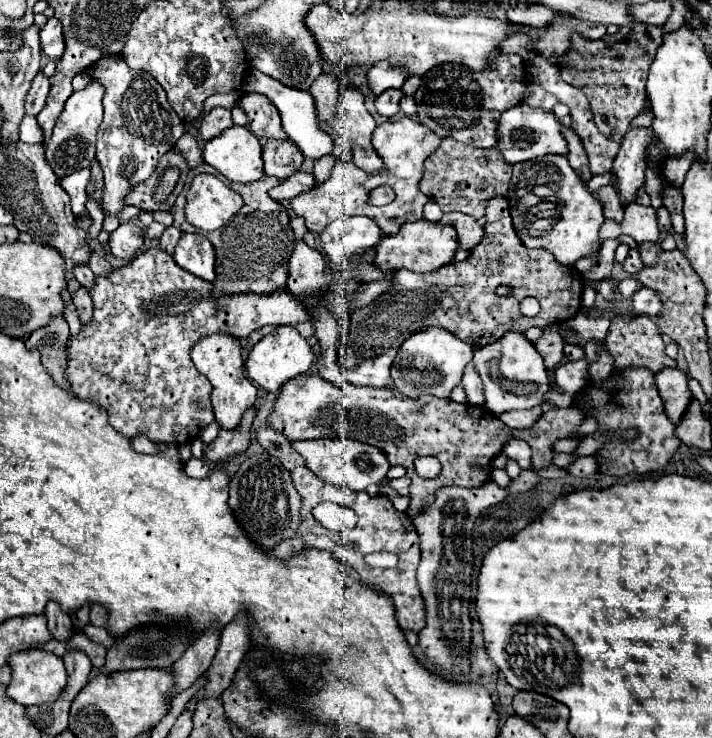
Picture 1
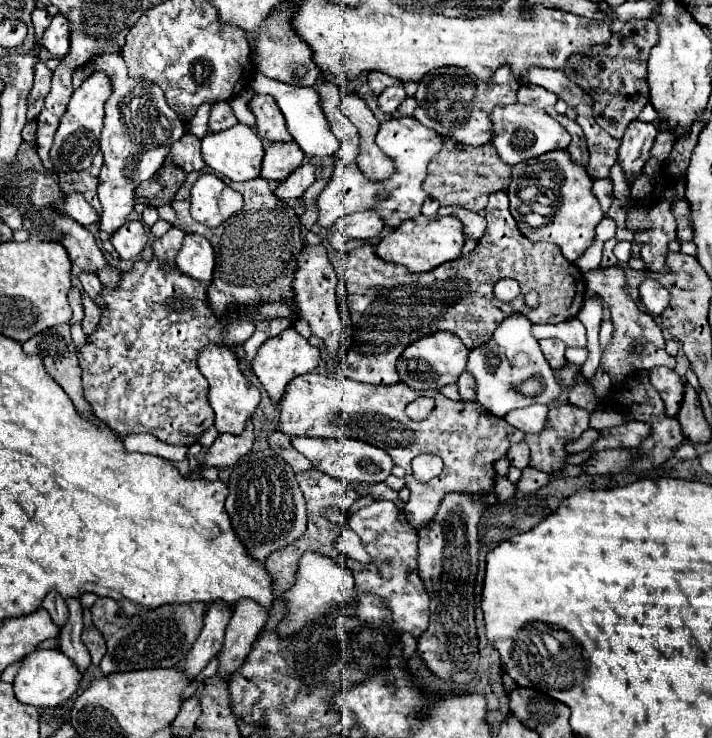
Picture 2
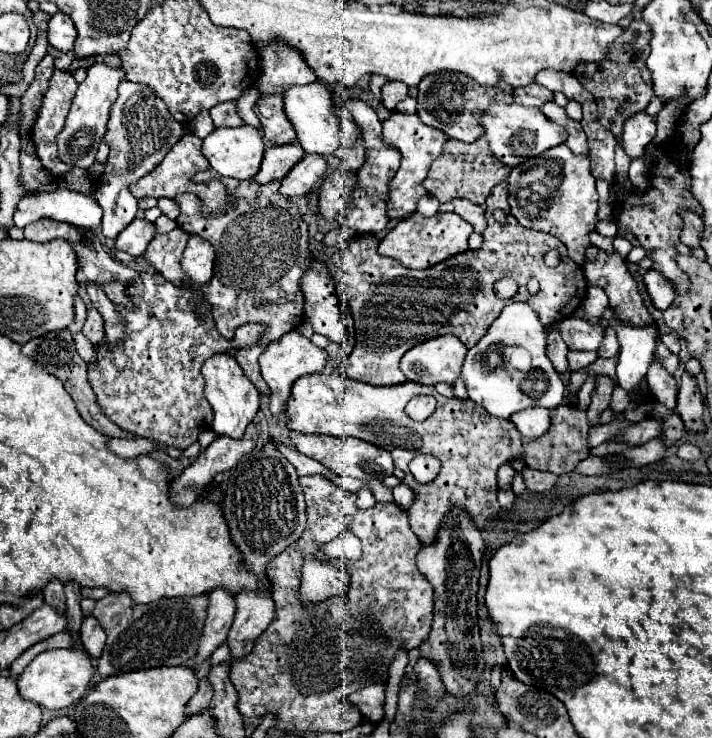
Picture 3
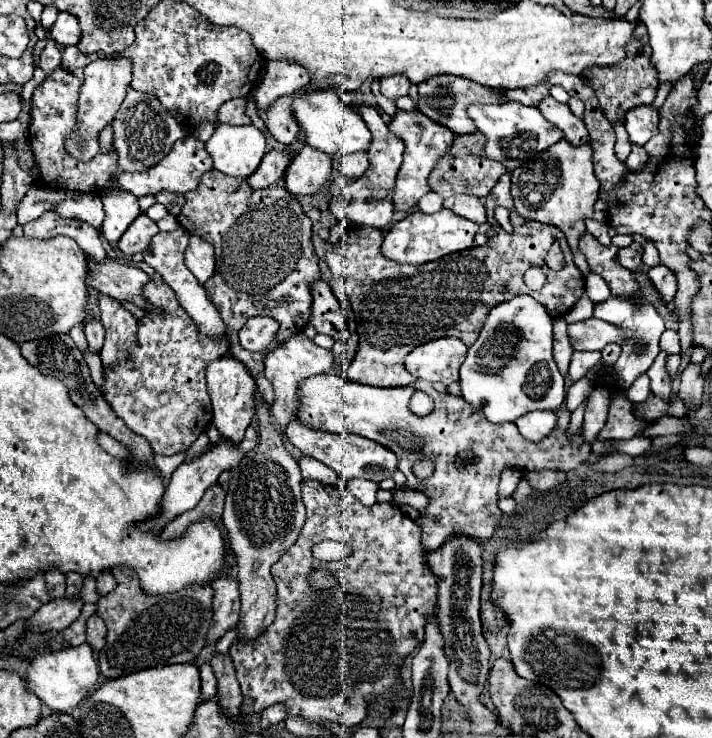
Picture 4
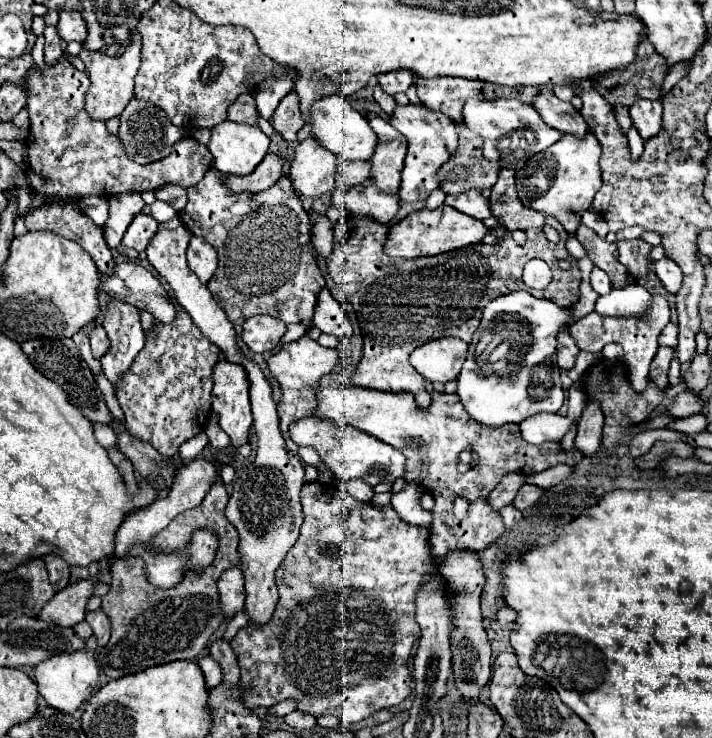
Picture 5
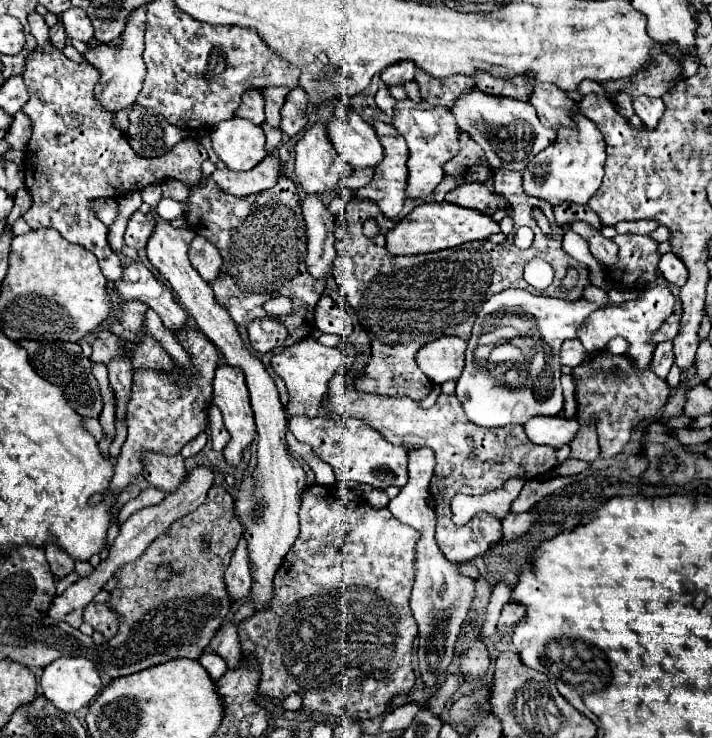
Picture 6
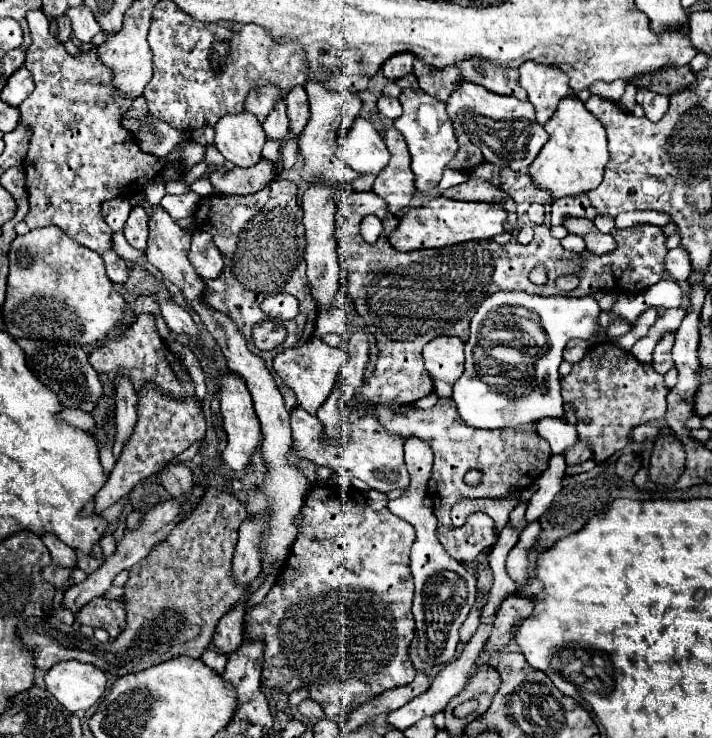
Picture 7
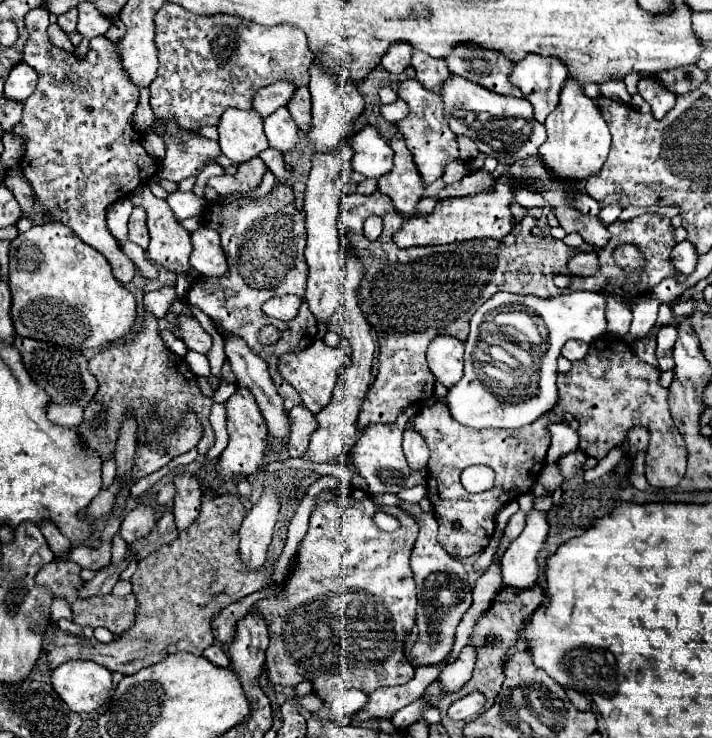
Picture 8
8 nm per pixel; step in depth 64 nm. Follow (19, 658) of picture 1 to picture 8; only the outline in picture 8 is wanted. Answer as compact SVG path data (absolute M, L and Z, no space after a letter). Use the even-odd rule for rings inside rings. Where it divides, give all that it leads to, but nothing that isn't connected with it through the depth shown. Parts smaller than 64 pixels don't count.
M70 660L50 672L54 692L76 714L98 710L112 694L112 672L96 662Z

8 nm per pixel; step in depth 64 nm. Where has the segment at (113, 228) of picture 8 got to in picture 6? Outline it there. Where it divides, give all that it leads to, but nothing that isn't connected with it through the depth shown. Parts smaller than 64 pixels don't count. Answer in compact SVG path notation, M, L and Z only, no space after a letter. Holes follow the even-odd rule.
M98 198L98 200L94 200L92 202L92 210L94 210L96 218L102 224L106 224L106 226L110 226L112 220L116 218L116 202L112 198Z

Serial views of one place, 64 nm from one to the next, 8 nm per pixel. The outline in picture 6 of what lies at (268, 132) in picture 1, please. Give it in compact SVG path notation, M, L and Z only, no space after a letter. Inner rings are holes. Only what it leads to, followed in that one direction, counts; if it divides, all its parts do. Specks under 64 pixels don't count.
M302 88L290 90L280 110L280 116L282 116L280 130L290 138L296 136L306 126L306 96Z

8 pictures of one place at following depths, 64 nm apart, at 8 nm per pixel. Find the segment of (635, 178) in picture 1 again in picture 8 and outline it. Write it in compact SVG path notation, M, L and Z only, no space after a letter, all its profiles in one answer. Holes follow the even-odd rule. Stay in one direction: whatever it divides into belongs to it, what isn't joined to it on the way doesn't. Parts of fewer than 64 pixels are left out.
M644 78L638 82L638 94L650 104L652 108L652 116L656 120L660 120L674 104L676 96L672 92L664 92L664 88L660 88L660 84L656 84L654 78Z

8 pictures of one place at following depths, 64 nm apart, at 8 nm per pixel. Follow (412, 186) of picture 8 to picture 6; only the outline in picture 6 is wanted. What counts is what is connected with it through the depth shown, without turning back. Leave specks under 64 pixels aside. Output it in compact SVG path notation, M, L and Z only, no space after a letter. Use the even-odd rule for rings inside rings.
M374 120L374 130L376 130L376 134L378 134L378 140L380 140L382 148L384 148L384 160L382 160L380 164L376 164L372 182L366 184L364 188L358 188L358 190L354 192L354 198L356 198L356 200L372 200L374 204L378 204L380 212L382 212L386 218L394 220L394 218L400 214L400 210L402 210L402 206L404 206L404 202L406 202L406 198L404 198L404 184L406 184L406 176L408 176L408 170L406 170L408 146L406 146L406 140L404 140L404 138L396 132L396 128L390 126L390 124L384 124L384 122L380 122L380 120Z

